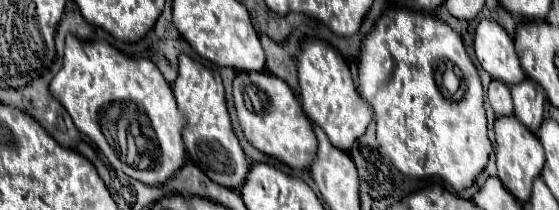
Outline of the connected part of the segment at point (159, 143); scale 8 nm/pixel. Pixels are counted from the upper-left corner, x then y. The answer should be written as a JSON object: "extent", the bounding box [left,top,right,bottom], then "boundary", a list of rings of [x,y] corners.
{"extent":[51,33,185,185],"boundary":[[[69,33],[65,39],[63,67],[51,81],[51,95],[61,101],[61,105],[71,115],[75,127],[85,133],[99,151],[105,153],[105,157],[117,171],[123,171],[125,175],[145,185],[157,185],[173,177],[175,169],[183,165],[185,147],[181,141],[181,129],[185,119],[177,111],[177,103],[173,99],[169,83],[151,59],[141,59],[139,67],[135,59],[123,55],[107,41],[83,41],[77,35]]]}

